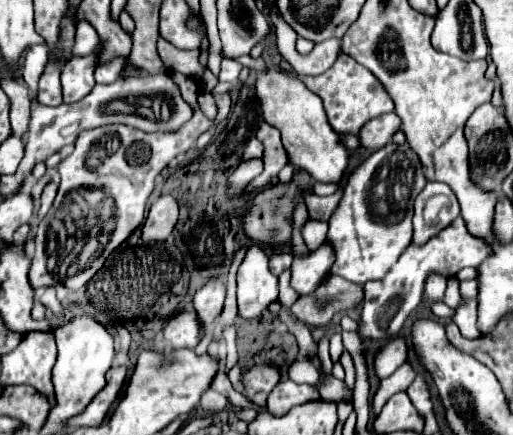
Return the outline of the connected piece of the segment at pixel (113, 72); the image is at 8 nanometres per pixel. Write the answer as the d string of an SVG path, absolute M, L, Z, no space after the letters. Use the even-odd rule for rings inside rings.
M118 59L118 61L114 61L114 65L112 63L110 65L98 65L96 67L96 75L94 75L96 83L112 83L118 77L124 61L126 59Z

